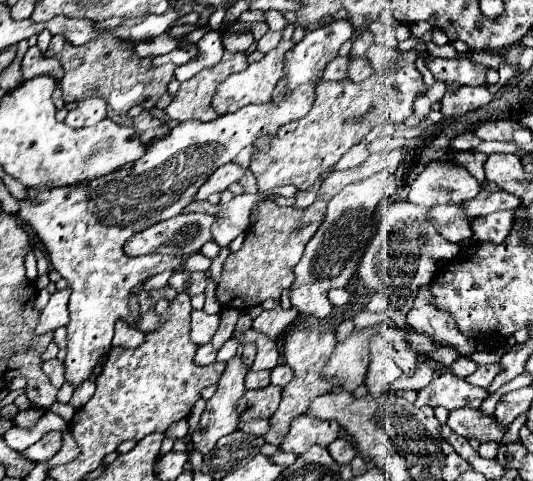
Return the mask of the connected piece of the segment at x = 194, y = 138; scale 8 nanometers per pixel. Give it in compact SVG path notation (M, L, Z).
M335 20L307 32L305 38L287 52L285 74L289 76L289 86L287 96L277 104L249 104L211 122L187 120L175 126L169 136L151 142L141 160L127 164L109 176L85 182L83 186L51 192L27 190L39 202L19 202L19 218L33 226L39 234L53 268L69 282L73 292L69 300L71 320L67 324L67 356L63 362L65 380L73 388L83 384L91 376L99 358L111 350L117 320L137 326L137 320L129 316L129 294L149 276L183 266L183 258L178 256L127 256L123 252L123 244L129 236L161 220L179 216L213 170L231 162L245 146L251 146L257 134L275 134L275 130L285 122L303 118L313 106L313 86L321 80L327 62L337 56L341 44L349 40L351 34L353 26L349 20Z

